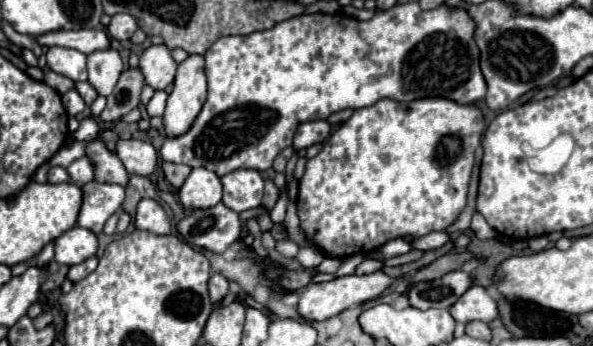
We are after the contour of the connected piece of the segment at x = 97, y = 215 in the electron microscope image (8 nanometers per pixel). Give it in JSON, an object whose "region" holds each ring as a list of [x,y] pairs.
{"region":[[[91,181],[81,189],[83,189],[83,205],[79,211],[77,225],[93,233],[101,233],[105,221],[121,209],[125,199],[125,187]]]}

